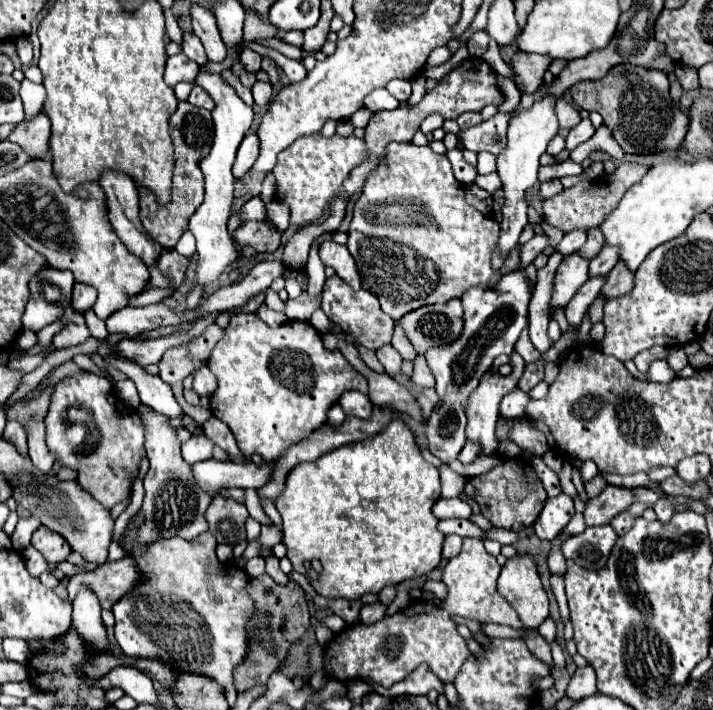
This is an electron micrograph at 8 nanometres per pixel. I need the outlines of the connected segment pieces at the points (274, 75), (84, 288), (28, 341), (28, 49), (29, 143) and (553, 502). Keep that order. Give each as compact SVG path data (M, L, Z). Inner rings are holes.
M264 58L264 60L262 60L261 68L268 73L271 84L276 85L280 78L276 63L269 58Z
M76 282L74 284L74 290L72 290L72 306L80 312L92 308L92 304L96 302L96 288L88 286L88 284L80 284Z
M22 330L22 332L18 334L16 342L18 342L24 350L30 350L34 344L38 344L38 336L36 336L36 332L26 332L26 330Z
M18 38L16 40L16 50L18 50L18 56L20 56L22 64L28 66L32 62L32 42L30 42L30 38Z
M44 112L38 114L34 120L20 122L16 130L8 136L8 140L18 144L30 158L46 158L48 138L50 138L50 122Z
M558 494L556 498L548 498L538 520L534 522L536 536L540 540L554 540L574 516L574 504L568 494Z

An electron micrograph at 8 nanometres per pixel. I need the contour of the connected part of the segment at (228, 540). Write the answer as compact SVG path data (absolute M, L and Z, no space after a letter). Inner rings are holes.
M216 494L216 498L212 500L212 504L206 512L206 518L210 524L210 532L214 534L214 538L218 542L234 546L234 544L246 540L244 524L248 518L248 510L244 504Z

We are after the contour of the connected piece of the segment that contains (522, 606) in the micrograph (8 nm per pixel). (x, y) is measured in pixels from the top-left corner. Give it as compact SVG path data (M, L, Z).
M530 554L506 560L498 578L498 590L520 614L524 628L538 628L548 616L548 596Z

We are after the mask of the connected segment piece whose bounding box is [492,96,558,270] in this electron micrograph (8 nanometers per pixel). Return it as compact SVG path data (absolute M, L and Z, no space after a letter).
M542 96L538 98L528 110L520 110L512 116L510 124L508 124L508 146L506 150L496 158L498 162L498 174L502 178L502 188L504 188L504 206L502 206L502 222L500 222L500 238L496 242L496 248L492 252L492 268L500 270L504 264L504 258L510 254L510 250L514 250L516 246L520 246L518 238L524 230L524 226L528 224L528 216L526 216L526 190L532 188L538 180L538 158L546 152L546 144L558 134L558 118L556 118L556 100L558 96Z

